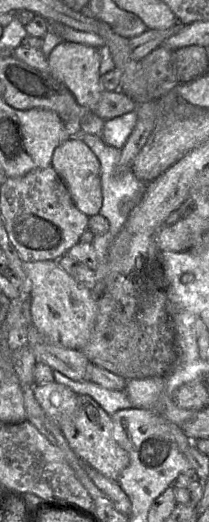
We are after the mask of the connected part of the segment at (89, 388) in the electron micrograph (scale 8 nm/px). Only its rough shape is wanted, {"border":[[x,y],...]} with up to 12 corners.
{"border":[[53,370],[56,382],[92,397],[110,416],[133,408],[125,391],[90,380],[75,381]]}

